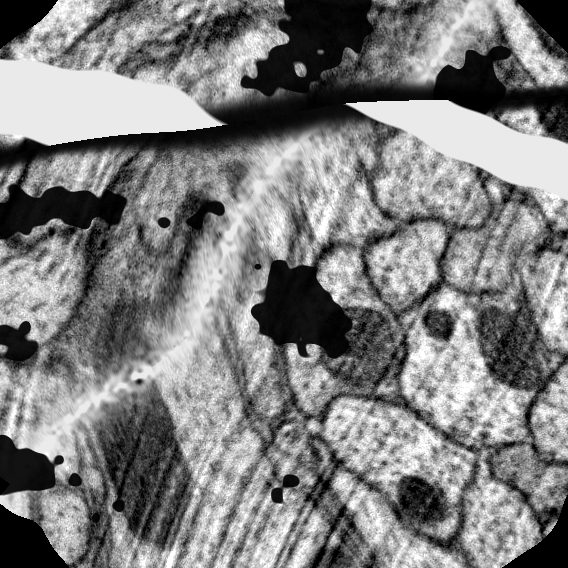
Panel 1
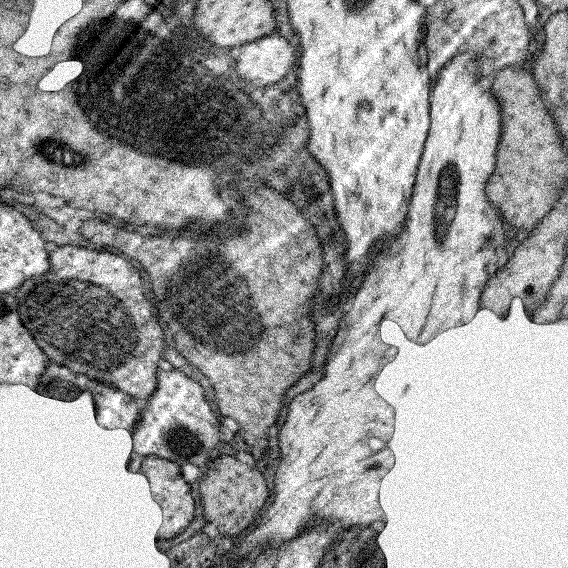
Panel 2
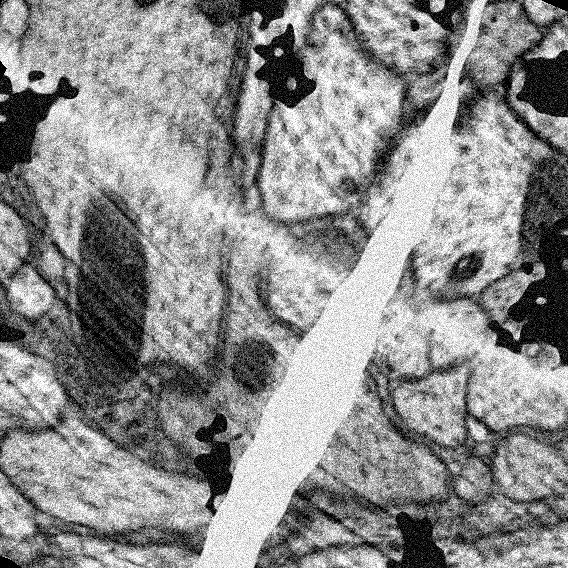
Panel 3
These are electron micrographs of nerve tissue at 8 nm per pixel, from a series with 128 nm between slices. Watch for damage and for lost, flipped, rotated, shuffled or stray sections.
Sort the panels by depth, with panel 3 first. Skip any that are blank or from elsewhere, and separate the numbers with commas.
3, 1, 2

